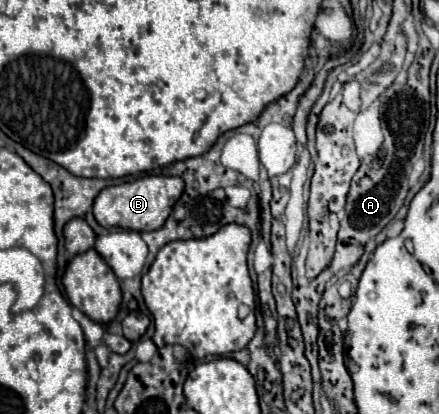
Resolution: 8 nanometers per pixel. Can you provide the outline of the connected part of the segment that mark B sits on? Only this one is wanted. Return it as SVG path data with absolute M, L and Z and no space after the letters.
M144 176L134 182L108 186L94 204L94 218L104 228L126 228L136 232L152 232L164 226L176 200L184 192L184 182L178 176Z

